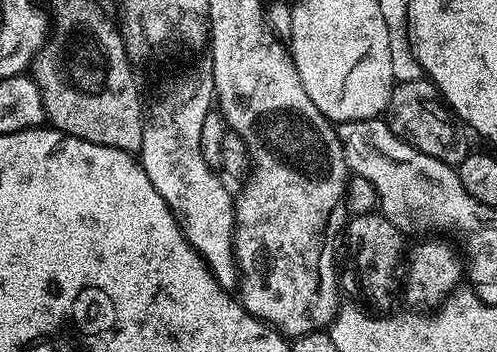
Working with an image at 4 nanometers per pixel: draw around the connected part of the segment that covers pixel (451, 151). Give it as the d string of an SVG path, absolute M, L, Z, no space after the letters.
M426 77L395 83L385 112L385 122L398 139L413 145L413 149L421 153L429 153L429 157L437 157L437 161L450 167L458 168L459 163L465 161L469 154L467 139L459 132L460 124L456 116L443 102L434 83Z

